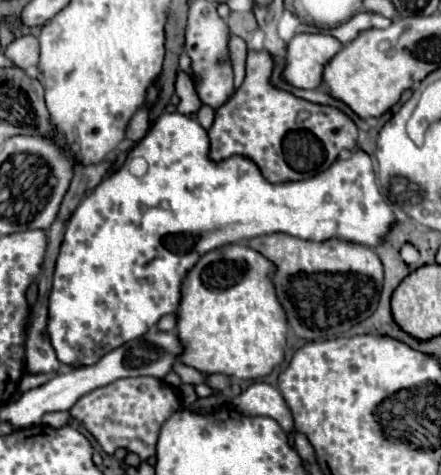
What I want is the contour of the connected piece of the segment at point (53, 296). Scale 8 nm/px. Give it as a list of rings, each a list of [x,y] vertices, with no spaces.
[[[164,112],[132,148],[136,156],[148,160],[148,172],[136,178],[124,164],[112,176],[104,178],[76,208],[60,246],[54,284],[48,296],[46,332],[62,364],[74,368],[96,364],[106,350],[142,336],[148,328],[156,326],[164,314],[176,312],[182,278],[208,250],[272,232],[316,242],[344,238],[364,246],[378,246],[396,220],[378,192],[372,160],[362,150],[352,152],[350,158],[338,158],[328,170],[308,180],[272,184],[260,174],[252,160],[232,156],[222,162],[212,162],[208,158],[208,148],[208,134],[196,118],[180,112]]]

